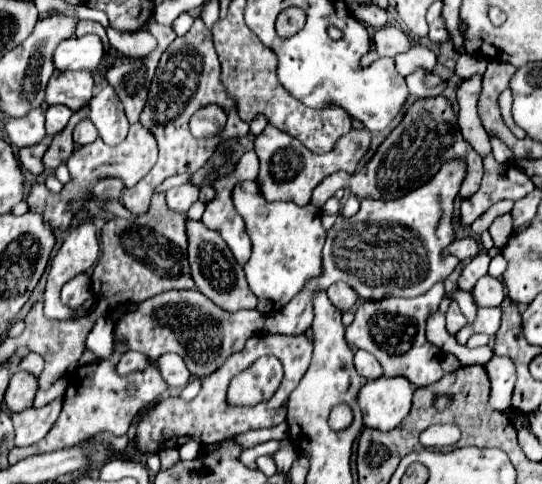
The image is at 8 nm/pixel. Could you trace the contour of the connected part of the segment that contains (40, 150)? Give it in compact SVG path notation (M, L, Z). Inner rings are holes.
M46 137L42 143L36 143L36 147L20 147L20 161L24 169L28 169L34 175L40 175L44 171L42 155L46 153L48 145L50 145L50 137Z

